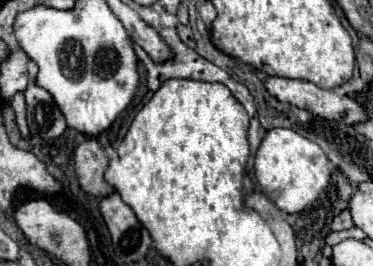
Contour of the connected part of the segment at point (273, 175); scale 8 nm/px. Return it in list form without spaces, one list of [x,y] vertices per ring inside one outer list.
[[[272,129],[260,143],[254,161],[254,175],[268,197],[280,211],[300,213],[320,197],[330,181],[330,161],[324,151],[310,139],[298,135],[292,129]]]

